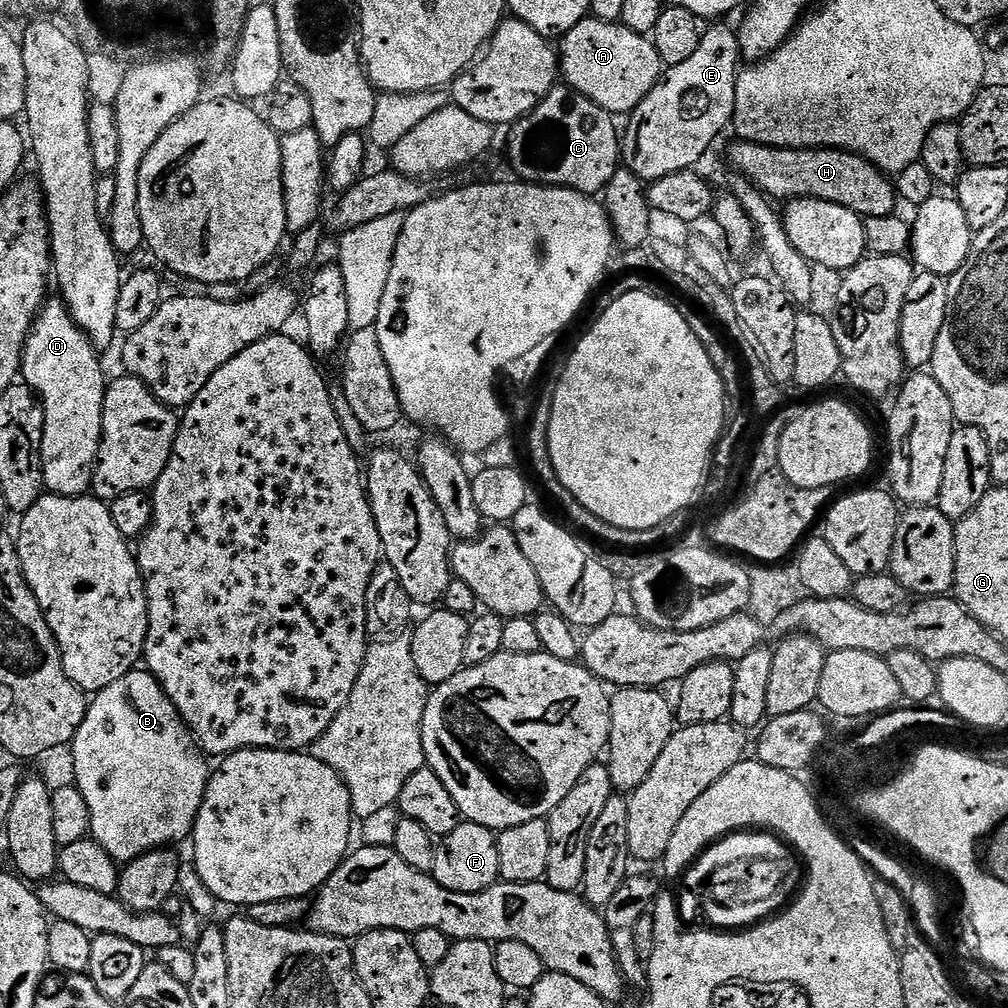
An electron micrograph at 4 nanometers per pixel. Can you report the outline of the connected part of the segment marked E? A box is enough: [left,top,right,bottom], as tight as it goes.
[622,23,742,182]

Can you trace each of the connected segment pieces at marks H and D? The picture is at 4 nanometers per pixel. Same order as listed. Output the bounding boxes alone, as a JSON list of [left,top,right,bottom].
[[728,140,898,218],[22,299,104,496]]

